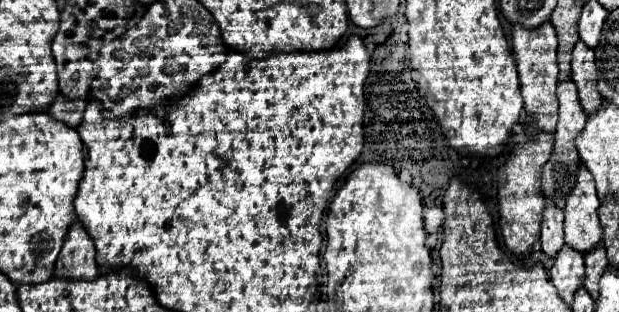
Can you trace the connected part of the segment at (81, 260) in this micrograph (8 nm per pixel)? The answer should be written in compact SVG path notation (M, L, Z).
M75 221L67 233L67 239L55 263L53 275L69 281L95 279L99 275L99 269L95 263L95 245L79 221Z

